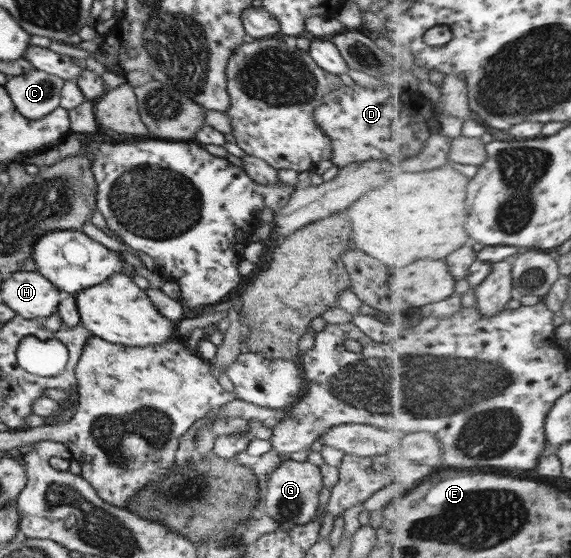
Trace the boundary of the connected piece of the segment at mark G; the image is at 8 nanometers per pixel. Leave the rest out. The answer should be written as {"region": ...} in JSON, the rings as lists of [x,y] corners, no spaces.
{"region":[[[290,458],[280,460],[264,484],[266,490],[263,491],[263,512],[280,525],[276,530],[286,531],[295,525],[308,523],[316,517],[319,494],[323,488],[318,466],[307,461],[296,462]]]}

